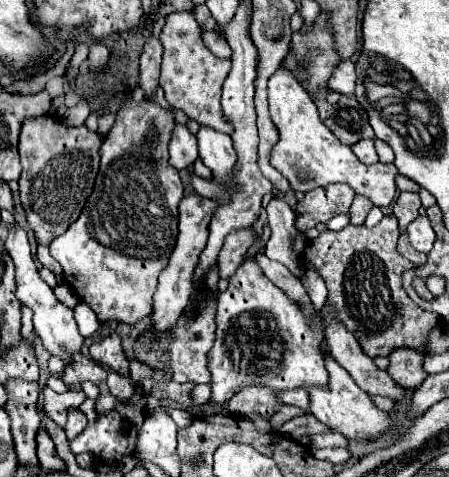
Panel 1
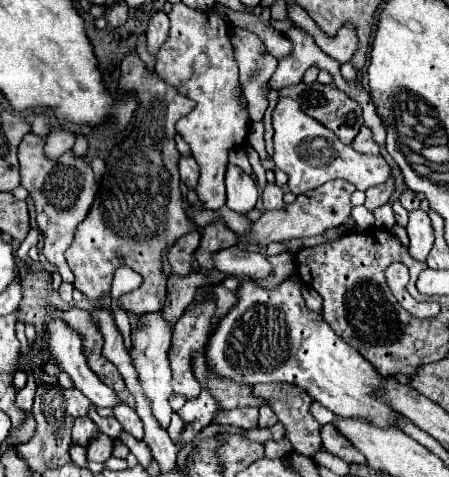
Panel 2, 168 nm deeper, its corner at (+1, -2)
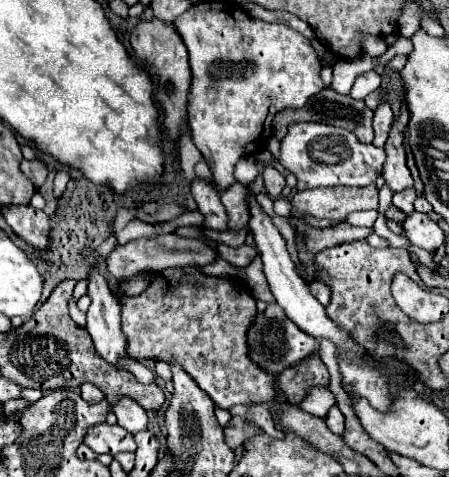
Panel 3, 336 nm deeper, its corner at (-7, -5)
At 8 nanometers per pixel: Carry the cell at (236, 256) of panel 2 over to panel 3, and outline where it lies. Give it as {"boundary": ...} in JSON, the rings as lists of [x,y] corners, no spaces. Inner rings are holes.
{"boundary":[[[162,234],[156,238],[138,238],[138,240],[124,244],[124,246],[120,246],[120,244],[114,246],[114,250],[106,258],[106,266],[114,278],[122,280],[122,278],[130,278],[130,276],[144,272],[144,270],[162,272],[164,268],[176,268],[176,266],[188,266],[188,264],[206,266],[206,264],[212,264],[216,258],[218,258],[218,254],[214,250],[210,250],[200,240],[180,238],[176,234]]]}

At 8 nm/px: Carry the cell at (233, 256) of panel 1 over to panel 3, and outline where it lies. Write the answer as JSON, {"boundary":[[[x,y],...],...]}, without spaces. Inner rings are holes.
{"boundary":[[[376,184],[364,188],[314,188],[296,192],[292,196],[292,210],[312,214],[320,220],[344,222],[350,212],[356,210],[376,210],[378,208],[378,188]]]}

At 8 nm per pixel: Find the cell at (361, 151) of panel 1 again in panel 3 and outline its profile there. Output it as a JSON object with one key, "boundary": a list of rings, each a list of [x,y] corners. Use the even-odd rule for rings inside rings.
{"boundary":[[[380,104],[380,108],[374,112],[374,132],[376,132],[376,138],[374,138],[372,144],[380,146],[380,148],[386,144],[392,122],[394,122],[394,116],[392,116],[390,106],[388,104]]]}

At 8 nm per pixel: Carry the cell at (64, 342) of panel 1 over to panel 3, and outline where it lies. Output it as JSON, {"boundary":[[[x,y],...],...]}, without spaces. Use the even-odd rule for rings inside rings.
{"boundary":[[[122,398],[118,404],[112,406],[112,412],[118,416],[118,424],[120,424],[122,428],[126,428],[130,434],[148,430],[148,414],[146,414],[146,410],[144,410],[140,404],[136,404],[134,400]]]}

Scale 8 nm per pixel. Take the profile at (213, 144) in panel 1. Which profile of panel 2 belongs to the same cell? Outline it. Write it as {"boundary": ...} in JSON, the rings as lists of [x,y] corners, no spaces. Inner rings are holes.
{"boundary":[[[228,163],[226,169],[226,205],[236,213],[246,213],[254,209],[258,201],[258,189],[250,175],[240,167]]]}

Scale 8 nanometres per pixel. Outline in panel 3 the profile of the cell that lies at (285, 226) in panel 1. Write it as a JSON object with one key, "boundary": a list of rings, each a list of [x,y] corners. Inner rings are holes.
{"boundary":[[[268,166],[268,168],[264,168],[264,172],[262,172],[262,178],[264,178],[264,186],[266,186],[266,190],[268,190],[268,196],[270,196],[272,200],[276,200],[276,198],[280,196],[282,188],[286,186],[284,174],[280,174],[276,168]]]}

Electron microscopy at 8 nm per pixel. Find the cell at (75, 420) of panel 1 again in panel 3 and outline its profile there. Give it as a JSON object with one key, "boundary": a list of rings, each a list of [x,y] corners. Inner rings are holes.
{"boundary":[[[98,424],[92,426],[84,438],[84,444],[90,446],[96,454],[118,454],[118,452],[136,452],[136,442],[130,432],[126,432],[122,426],[110,426],[110,424]]]}

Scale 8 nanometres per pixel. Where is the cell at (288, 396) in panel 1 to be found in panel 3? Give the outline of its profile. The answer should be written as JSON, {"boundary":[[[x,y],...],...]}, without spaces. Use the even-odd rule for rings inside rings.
{"boundary":[[[332,406],[332,408],[330,408],[328,418],[326,418],[326,424],[328,424],[328,428],[330,428],[334,434],[338,434],[338,436],[344,434],[344,414],[338,410],[338,406]]]}

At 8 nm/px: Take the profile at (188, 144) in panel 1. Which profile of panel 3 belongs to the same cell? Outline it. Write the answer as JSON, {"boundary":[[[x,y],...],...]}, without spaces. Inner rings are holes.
{"boundary":[[[196,178],[192,182],[192,196],[198,204],[198,210],[204,216],[204,228],[210,230],[228,230],[228,214],[220,202],[220,194],[206,180]]]}

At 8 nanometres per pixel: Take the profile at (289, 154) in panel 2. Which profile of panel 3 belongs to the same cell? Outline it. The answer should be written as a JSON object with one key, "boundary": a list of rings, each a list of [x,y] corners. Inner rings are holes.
{"boundary":[[[296,122],[290,124],[288,134],[282,138],[280,146],[280,164],[292,172],[298,178],[296,190],[310,190],[318,186],[368,186],[376,182],[376,176],[382,172],[382,164],[386,160],[386,152],[382,148],[376,148],[374,144],[364,144],[360,142],[352,132],[338,128],[338,126],[328,126],[320,122]]]}

